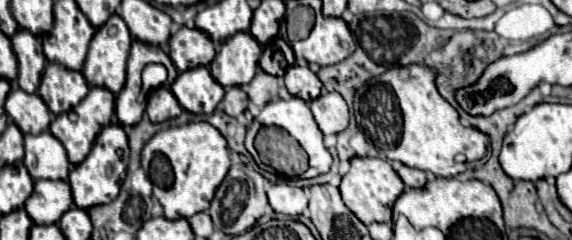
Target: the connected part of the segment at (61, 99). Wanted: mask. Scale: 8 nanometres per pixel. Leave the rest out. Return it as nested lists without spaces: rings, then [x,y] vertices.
[[[49,63],[45,67],[37,93],[53,115],[61,115],[73,109],[89,93],[89,85],[81,71],[71,71],[63,65]]]

